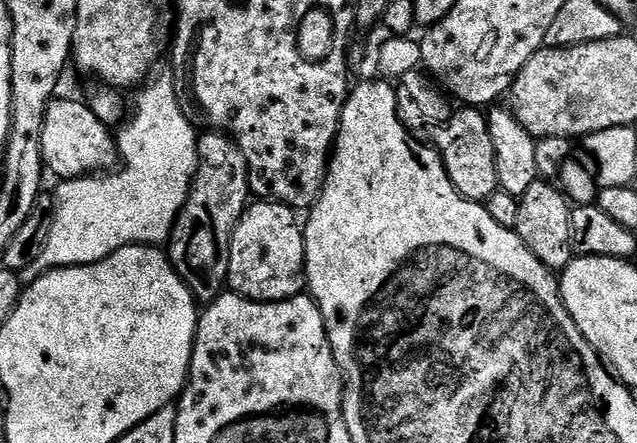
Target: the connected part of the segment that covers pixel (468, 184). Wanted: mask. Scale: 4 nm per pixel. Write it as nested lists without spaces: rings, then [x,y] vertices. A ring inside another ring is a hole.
[[[460,107],[435,134],[435,148],[446,167],[450,183],[467,201],[484,203],[497,193],[498,171],[494,163],[494,139],[490,139],[487,116],[476,107]]]

